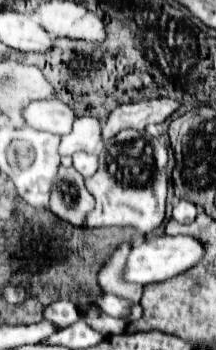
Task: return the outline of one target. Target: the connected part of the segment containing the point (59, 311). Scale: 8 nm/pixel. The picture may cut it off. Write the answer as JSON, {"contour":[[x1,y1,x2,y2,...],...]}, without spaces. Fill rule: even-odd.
{"contour":[[71,300,53,302,43,310,43,318,49,322,55,322,57,330,63,330,73,322,77,322,77,306]]}

